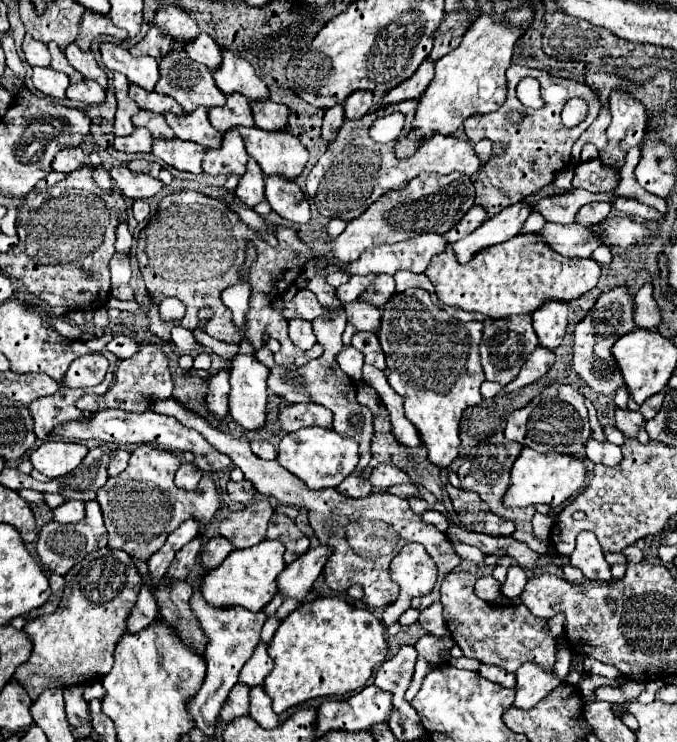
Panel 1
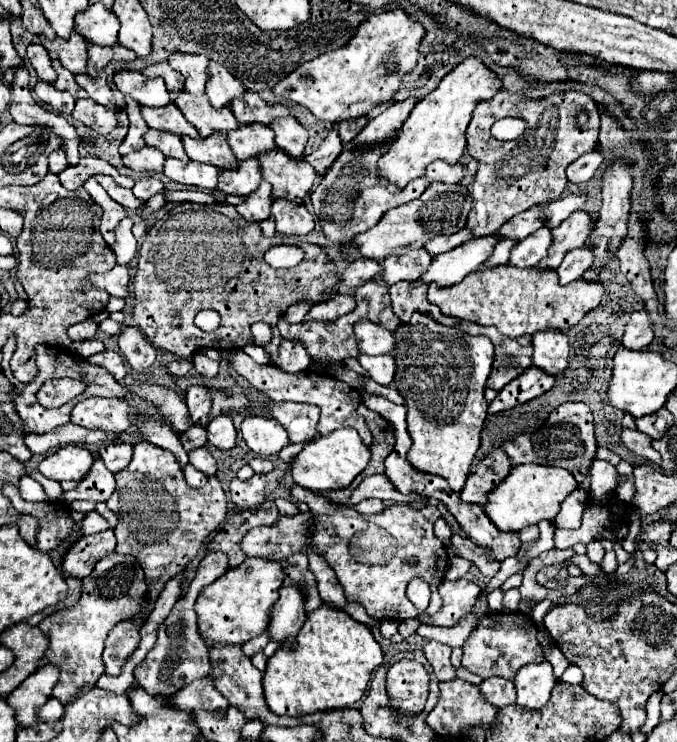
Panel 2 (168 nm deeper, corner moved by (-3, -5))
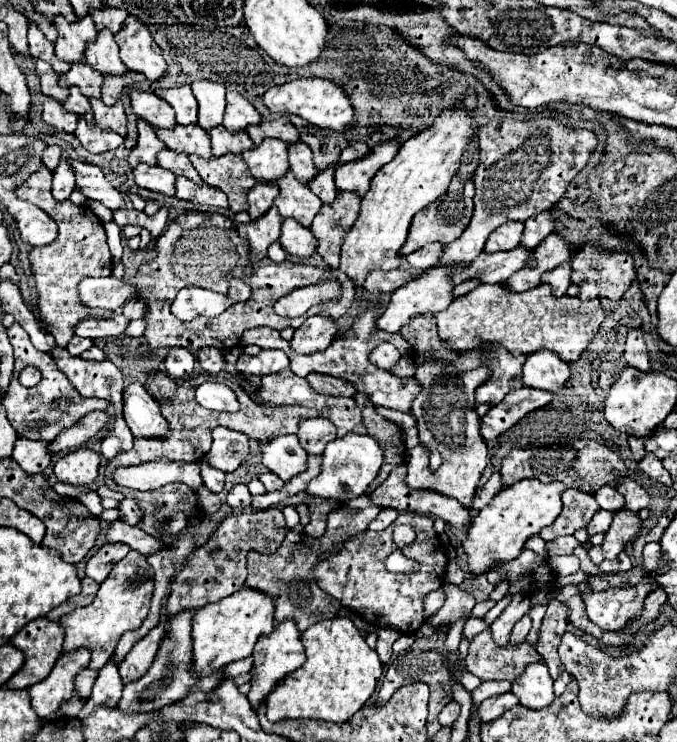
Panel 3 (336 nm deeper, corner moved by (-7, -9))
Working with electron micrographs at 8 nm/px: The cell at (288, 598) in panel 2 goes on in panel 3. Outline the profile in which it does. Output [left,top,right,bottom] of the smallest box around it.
[248,621,304,711]

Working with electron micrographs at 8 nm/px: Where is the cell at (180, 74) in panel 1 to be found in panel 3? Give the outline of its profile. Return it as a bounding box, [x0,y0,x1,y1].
[210,125,256,157]

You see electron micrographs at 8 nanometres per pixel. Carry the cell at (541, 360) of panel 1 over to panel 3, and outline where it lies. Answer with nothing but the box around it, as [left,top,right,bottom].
[480,387,554,443]

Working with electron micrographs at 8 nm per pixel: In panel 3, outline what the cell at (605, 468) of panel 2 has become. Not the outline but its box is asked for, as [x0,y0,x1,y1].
[596,485,624,513]

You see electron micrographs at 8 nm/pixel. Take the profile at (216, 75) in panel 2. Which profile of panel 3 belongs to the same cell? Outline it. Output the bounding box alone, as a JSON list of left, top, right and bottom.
[224,91,262,133]

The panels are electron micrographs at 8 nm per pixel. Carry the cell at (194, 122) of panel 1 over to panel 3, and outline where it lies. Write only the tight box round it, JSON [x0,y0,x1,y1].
[190,155,256,213]

